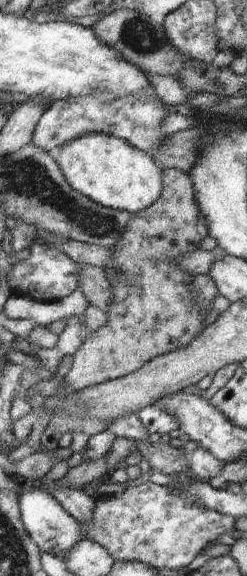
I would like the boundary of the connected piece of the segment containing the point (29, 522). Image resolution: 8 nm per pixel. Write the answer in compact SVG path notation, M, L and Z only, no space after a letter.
M22 482L18 493L18 505L25 531L29 533L31 540L37 543L40 551L63 558L71 547L82 541L79 523L40 485Z

